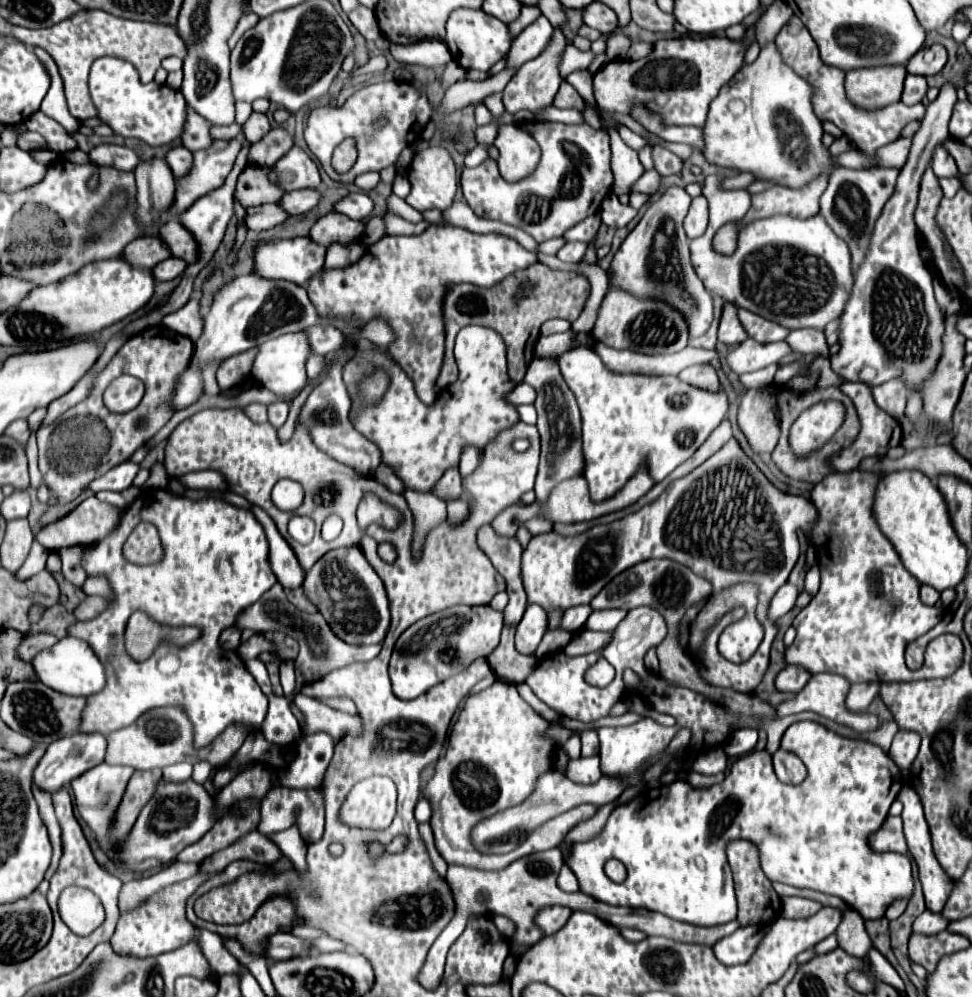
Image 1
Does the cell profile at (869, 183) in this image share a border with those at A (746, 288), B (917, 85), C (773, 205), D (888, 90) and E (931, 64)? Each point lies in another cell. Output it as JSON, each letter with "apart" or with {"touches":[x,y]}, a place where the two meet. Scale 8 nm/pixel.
{"A":{"touches":[841,238]},"B":"apart","C":{"touches":[823,192]},"D":"apart","E":"apart"}

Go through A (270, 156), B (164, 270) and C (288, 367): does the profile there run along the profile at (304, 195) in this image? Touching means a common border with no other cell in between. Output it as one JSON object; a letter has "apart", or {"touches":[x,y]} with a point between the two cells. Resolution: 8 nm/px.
{"A":"apart","B":"apart","C":"apart"}

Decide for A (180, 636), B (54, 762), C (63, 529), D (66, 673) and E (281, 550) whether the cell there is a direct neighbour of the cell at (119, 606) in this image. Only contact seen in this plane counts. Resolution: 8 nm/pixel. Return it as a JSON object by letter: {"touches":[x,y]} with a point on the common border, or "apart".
{"A":{"touches":[164,626]},"B":{"touches":[93,732]},"C":{"touches":[107,532]},"D":{"touches":[97,657]},"E":{"touches":[267,543]}}

